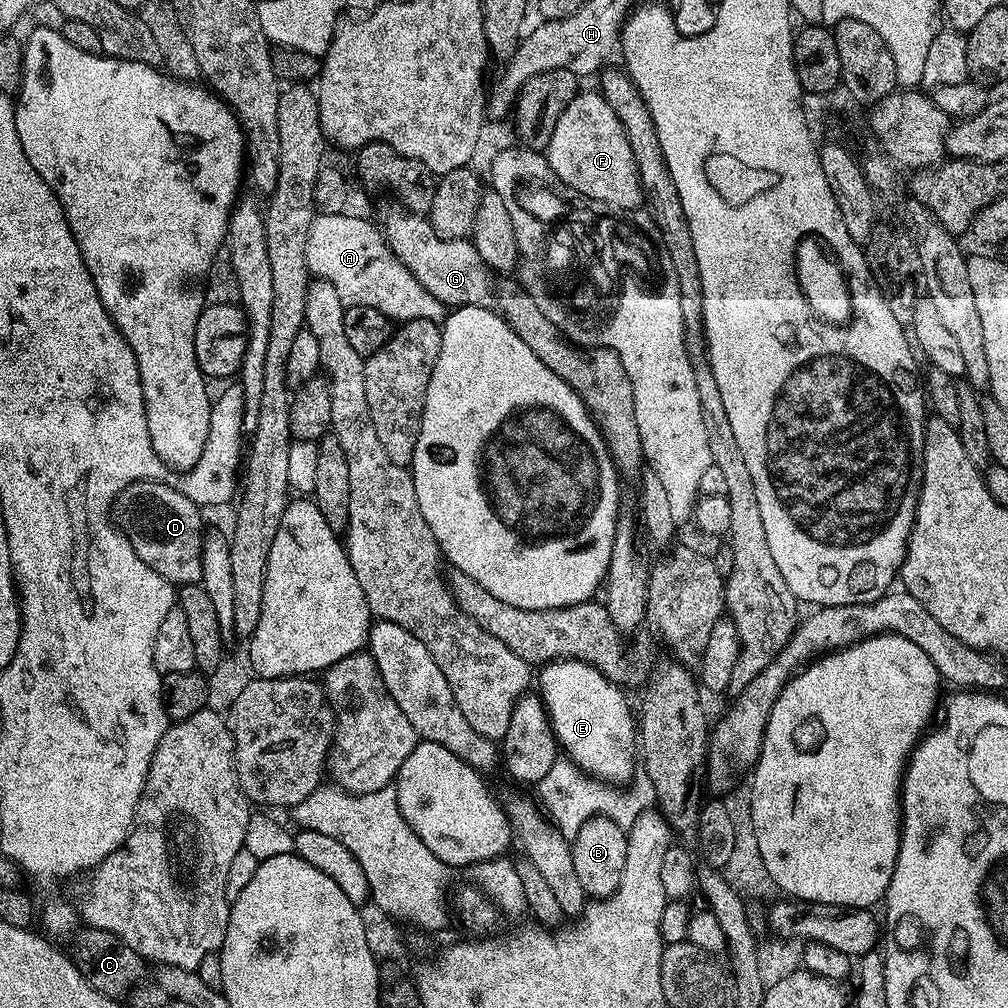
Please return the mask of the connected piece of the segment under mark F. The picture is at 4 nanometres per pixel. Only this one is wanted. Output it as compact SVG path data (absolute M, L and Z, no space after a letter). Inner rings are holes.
M577 91L566 110L562 110L558 126L554 126L546 155L556 177L578 194L589 196L613 210L641 207L644 191L640 188L634 150L630 150L630 142L626 142L618 114L610 110L610 102L606 102L599 91Z

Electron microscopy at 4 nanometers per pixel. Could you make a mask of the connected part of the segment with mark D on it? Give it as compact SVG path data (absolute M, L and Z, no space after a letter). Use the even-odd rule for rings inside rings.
M139 480L120 491L114 505L118 524L126 533L132 549L156 573L173 586L198 584L204 579L202 550L206 527L200 517L202 508L193 497L182 494L179 487L159 480Z

